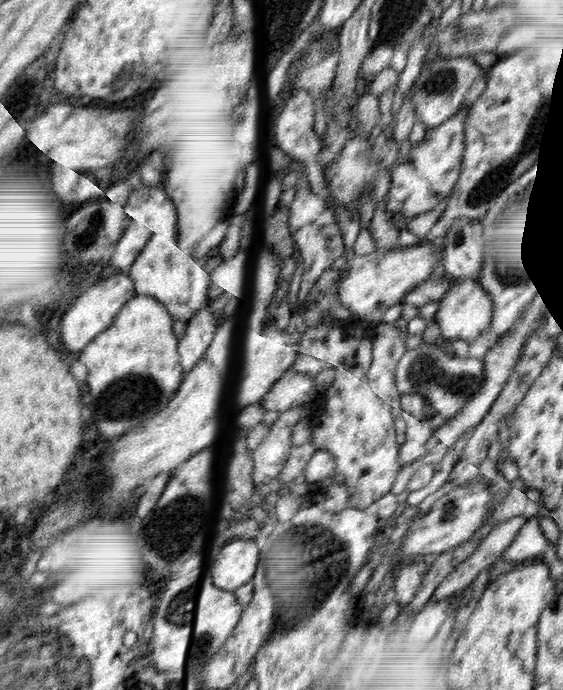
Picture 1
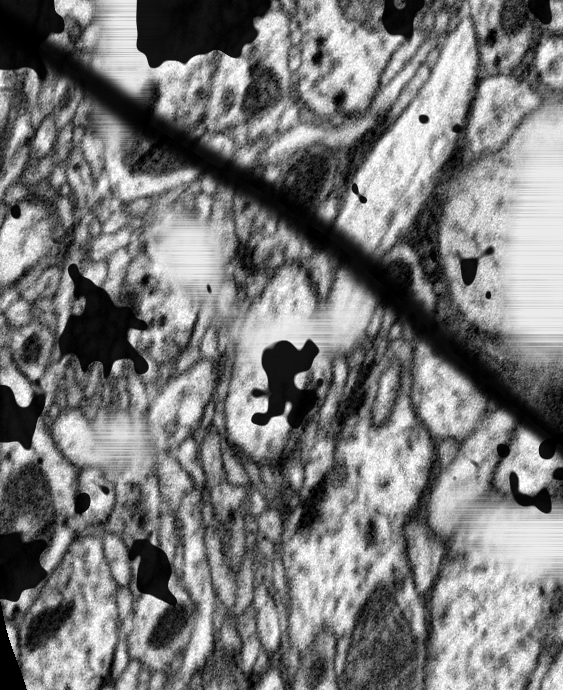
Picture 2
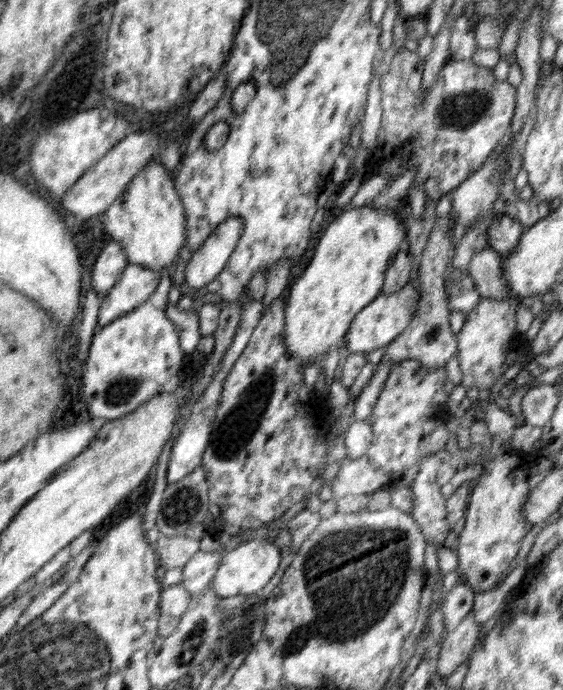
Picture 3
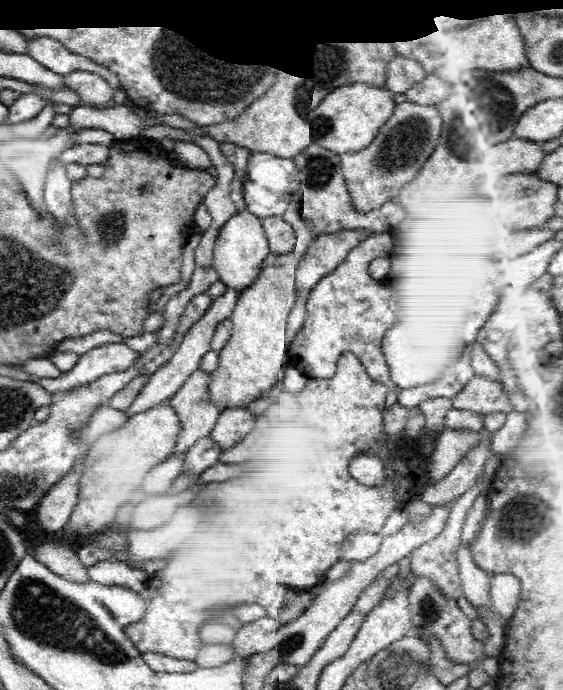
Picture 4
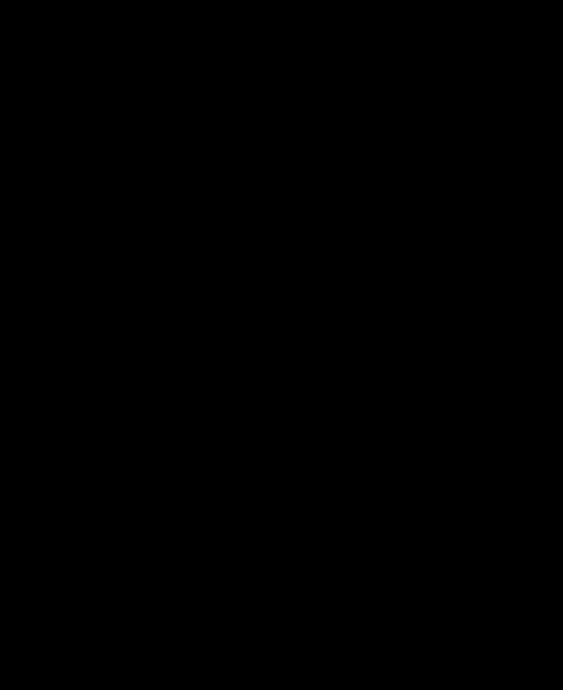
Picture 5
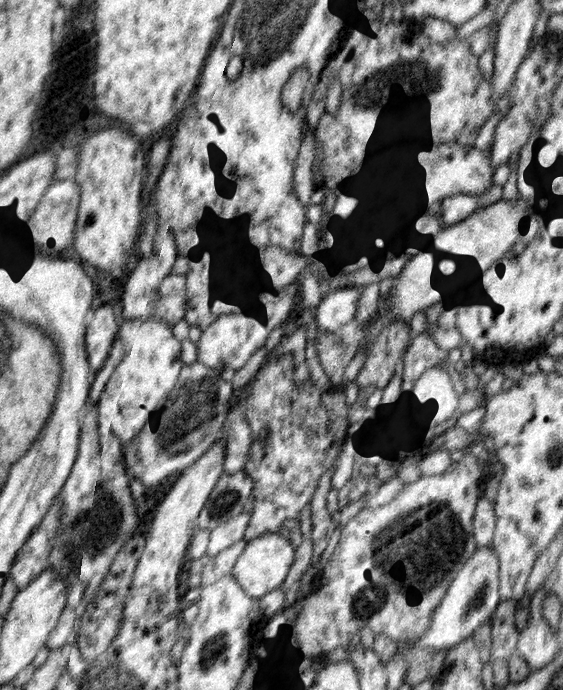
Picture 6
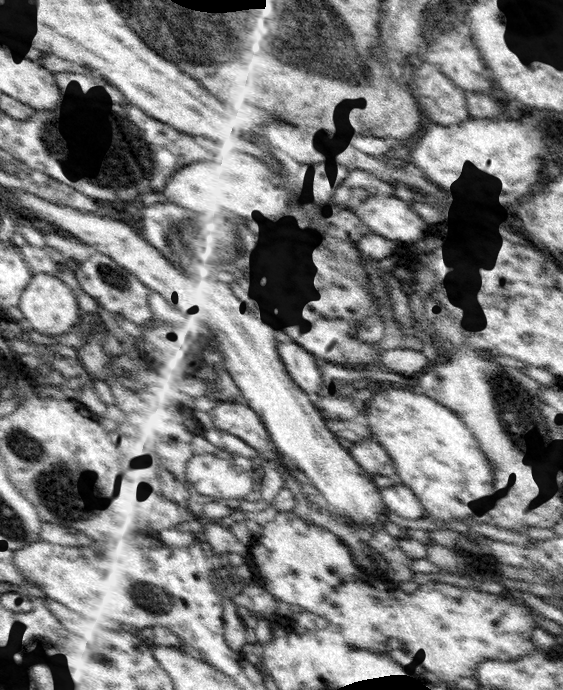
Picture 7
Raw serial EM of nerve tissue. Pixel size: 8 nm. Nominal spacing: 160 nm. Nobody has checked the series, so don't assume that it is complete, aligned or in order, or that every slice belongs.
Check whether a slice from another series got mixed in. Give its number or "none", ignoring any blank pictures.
4

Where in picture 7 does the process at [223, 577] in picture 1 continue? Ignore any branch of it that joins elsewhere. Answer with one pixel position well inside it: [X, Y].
[50, 306]

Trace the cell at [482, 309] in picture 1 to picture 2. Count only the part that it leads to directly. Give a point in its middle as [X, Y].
[74, 436]

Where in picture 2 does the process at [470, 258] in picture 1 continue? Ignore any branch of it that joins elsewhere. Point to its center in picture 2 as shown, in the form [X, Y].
[95, 498]

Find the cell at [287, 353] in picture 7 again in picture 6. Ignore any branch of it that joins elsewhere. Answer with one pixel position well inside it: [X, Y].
[339, 308]

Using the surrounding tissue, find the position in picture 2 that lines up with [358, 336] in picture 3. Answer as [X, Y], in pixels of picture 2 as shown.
[228, 356]

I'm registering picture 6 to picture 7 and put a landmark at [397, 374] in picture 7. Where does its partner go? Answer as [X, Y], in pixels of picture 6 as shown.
[322, 217]

